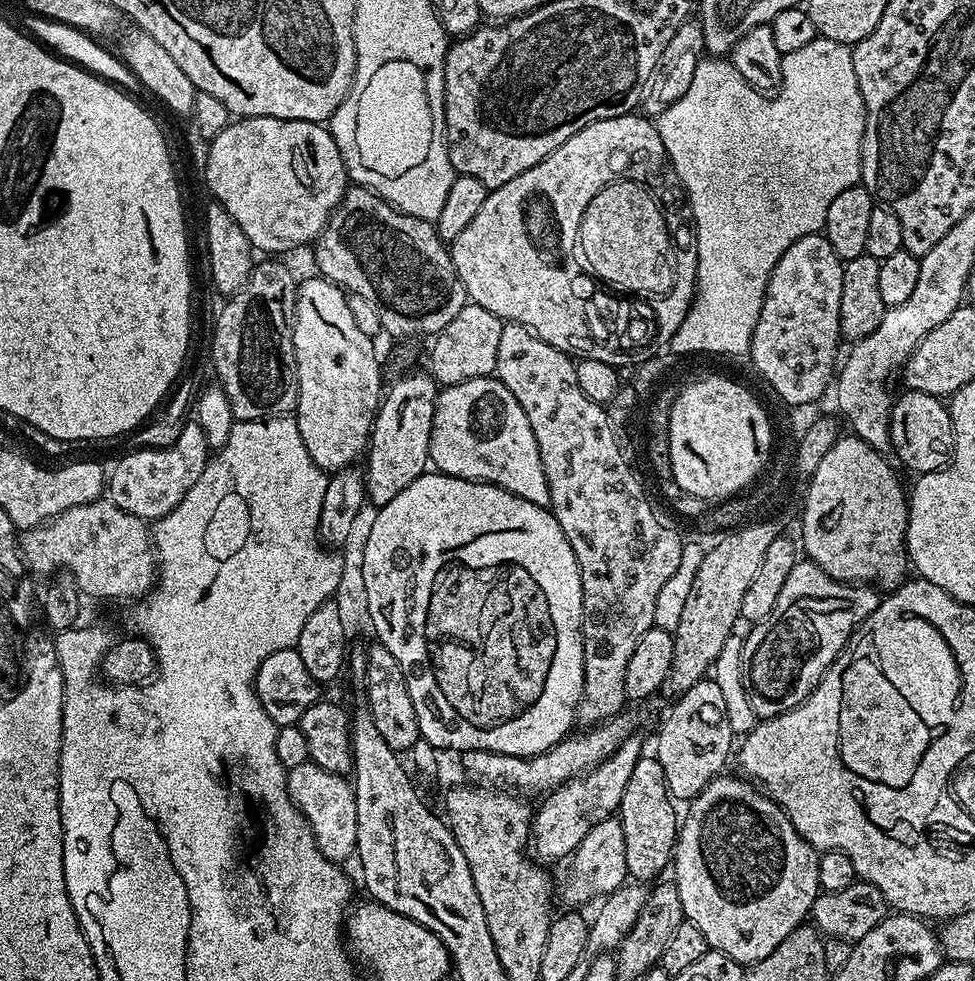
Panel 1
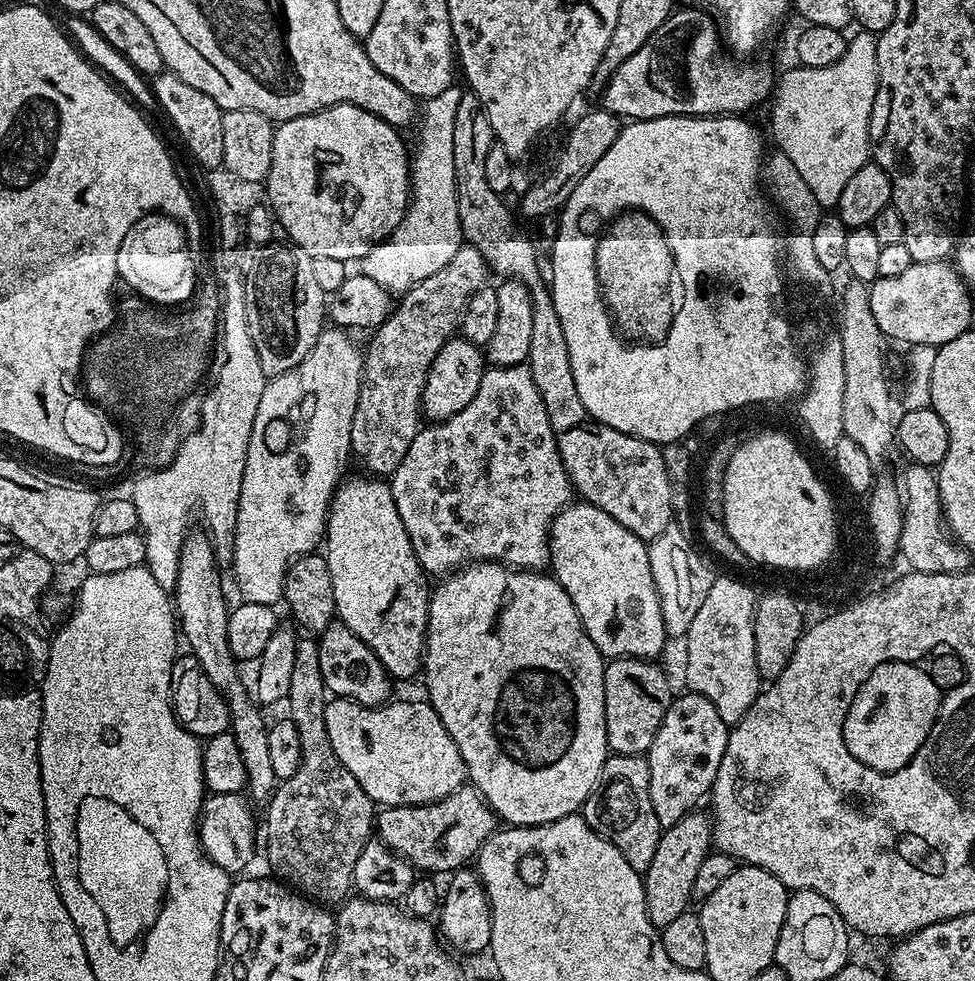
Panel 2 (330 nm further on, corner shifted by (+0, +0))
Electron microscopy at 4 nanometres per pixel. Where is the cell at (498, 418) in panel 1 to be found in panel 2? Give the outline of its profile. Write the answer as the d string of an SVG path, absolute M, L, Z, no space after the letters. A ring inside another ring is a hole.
M573 502L567 508L563 508L558 515L552 519L552 527L548 529L548 558L550 561L551 575L555 576L556 583L560 586L560 591L566 593L568 600L574 602L574 610L576 611L576 619L584 628L584 635L592 646L604 658L619 658L621 656L633 656L636 660L655 661L656 655L664 648L664 640L669 639L668 631L662 622L662 606L660 605L660 595L656 589L654 582L654 574L650 570L650 554L648 553L649 545L643 540L639 540L634 534L630 534L630 530L626 530L626 526L622 526L622 522L614 522L614 518L610 518L610 514L606 514L606 510L602 510L598 506L587 502Z

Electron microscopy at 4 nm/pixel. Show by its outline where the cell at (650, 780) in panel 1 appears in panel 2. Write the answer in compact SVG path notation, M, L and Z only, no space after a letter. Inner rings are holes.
M609 755L600 767L598 782L592 785L592 793L584 801L584 821L602 838L618 846L622 858L634 866L638 873L644 873L658 850L661 826L650 802L650 770L644 756Z

